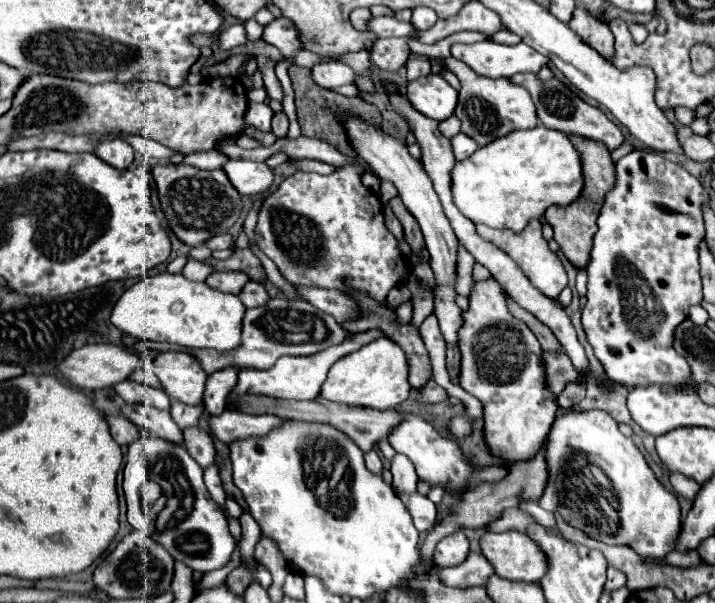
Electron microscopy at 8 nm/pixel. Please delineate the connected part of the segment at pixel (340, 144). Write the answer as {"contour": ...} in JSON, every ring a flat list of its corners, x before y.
{"contour":[[290,66,288,68,288,74,290,74,290,80,292,80,292,88,294,88,294,102,296,102,296,114,298,114,298,124,300,124,302,136,324,140,324,142,332,144,344,156,354,158,356,152,348,144,348,136,346,136,342,124,338,122,336,112,338,110,350,110,350,112,354,112,354,114,358,114,362,118,368,118,368,122,380,124,382,118,380,118,380,112,376,110,376,106,372,106,372,104,368,104,368,102,364,102,360,98,348,98,348,96,342,96,338,92,332,92,332,90,326,90,326,88,316,86,316,82,310,76,310,68]]}

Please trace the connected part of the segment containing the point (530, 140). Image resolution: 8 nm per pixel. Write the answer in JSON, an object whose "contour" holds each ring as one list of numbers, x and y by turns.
{"contour":[[538,124,532,130,510,132,484,148,478,148,468,160,456,162,452,170,452,194,458,210,472,218,474,224,486,224,490,228,508,228,514,232,524,230,524,226,540,218,548,206,568,206,580,198,584,188,582,160,576,152,572,140,558,130,550,130,544,124]]}

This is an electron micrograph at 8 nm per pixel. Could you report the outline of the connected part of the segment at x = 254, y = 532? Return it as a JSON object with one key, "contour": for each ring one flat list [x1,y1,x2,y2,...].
{"contour":[[242,510,240,524,242,524,242,542,240,542,240,548,242,548,242,562,246,564,246,562,252,562,254,546,256,546,256,542,260,540,262,532,260,532,260,526,256,524,256,520,250,516,248,510]]}

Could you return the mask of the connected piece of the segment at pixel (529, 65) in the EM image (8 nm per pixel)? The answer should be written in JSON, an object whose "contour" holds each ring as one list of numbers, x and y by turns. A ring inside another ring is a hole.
{"contour":[[492,40,476,44,454,44,452,56,466,62,474,72,492,78,510,78,518,72,538,72,548,58,520,42,516,46,496,44]]}

